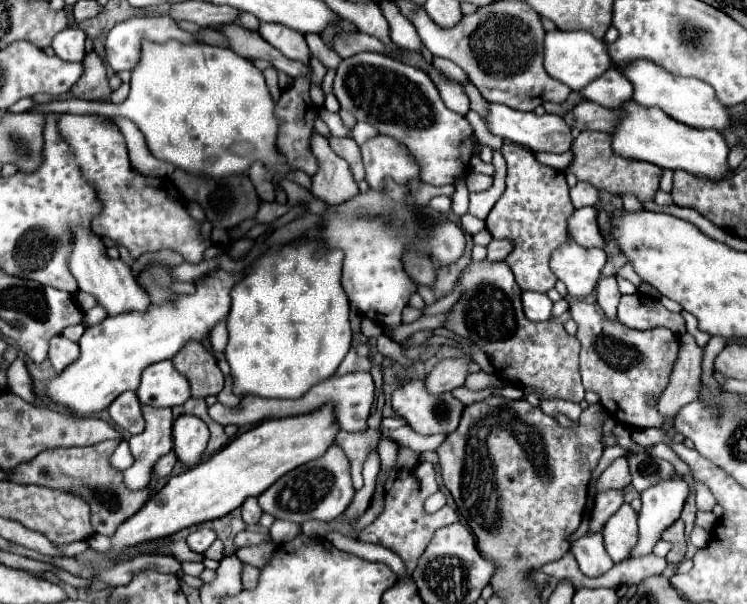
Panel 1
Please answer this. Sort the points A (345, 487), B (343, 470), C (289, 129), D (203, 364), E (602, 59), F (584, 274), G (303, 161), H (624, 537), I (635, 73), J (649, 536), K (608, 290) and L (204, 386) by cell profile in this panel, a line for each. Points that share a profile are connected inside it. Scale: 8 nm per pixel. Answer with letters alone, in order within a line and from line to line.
A B
C G
D L
E
F
H
I
J
K

